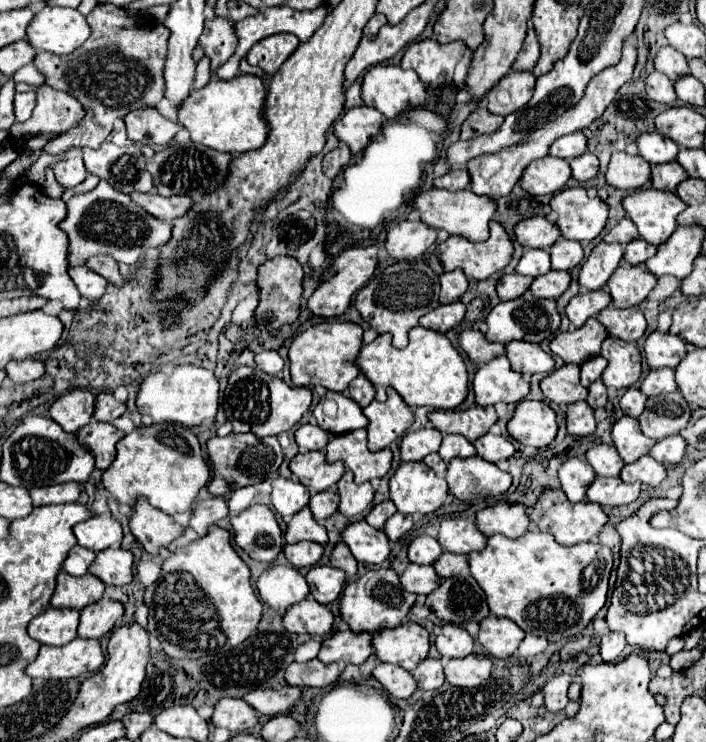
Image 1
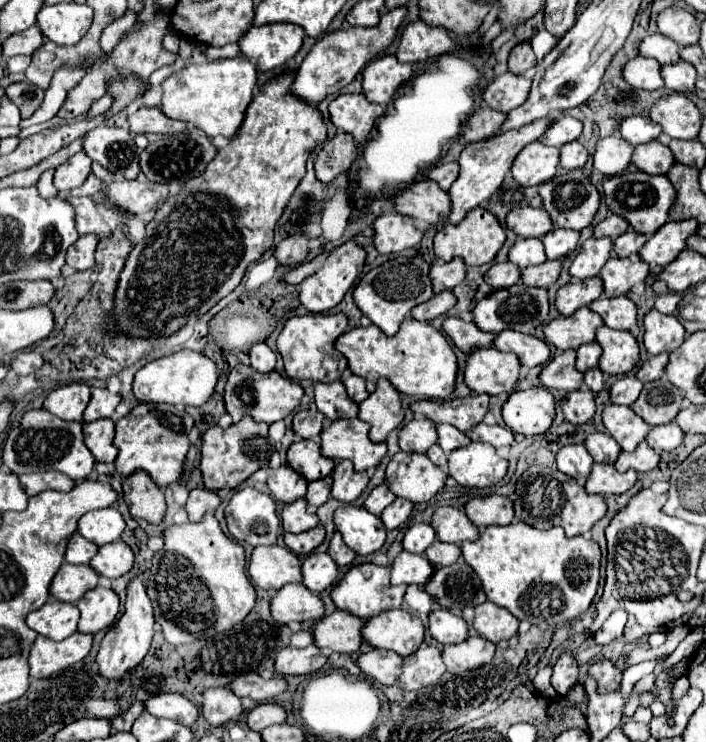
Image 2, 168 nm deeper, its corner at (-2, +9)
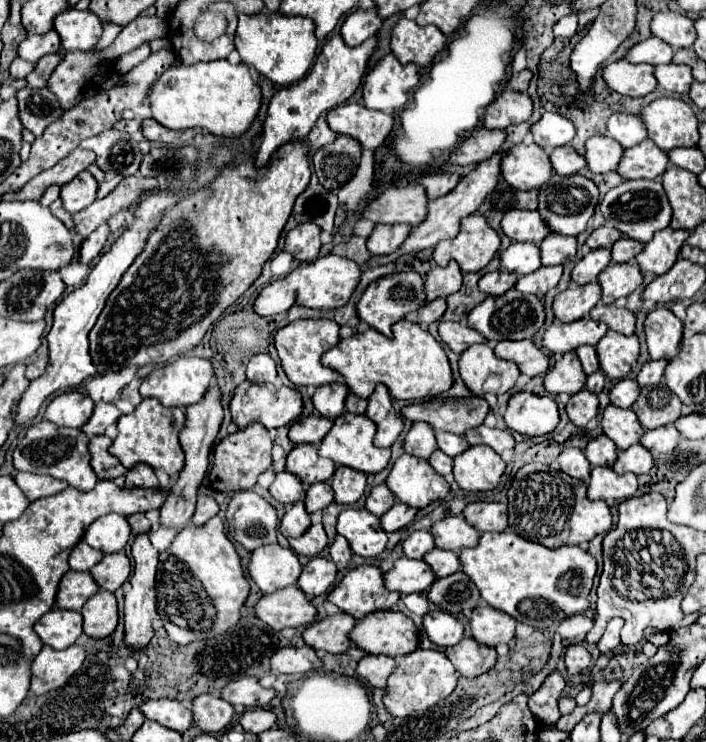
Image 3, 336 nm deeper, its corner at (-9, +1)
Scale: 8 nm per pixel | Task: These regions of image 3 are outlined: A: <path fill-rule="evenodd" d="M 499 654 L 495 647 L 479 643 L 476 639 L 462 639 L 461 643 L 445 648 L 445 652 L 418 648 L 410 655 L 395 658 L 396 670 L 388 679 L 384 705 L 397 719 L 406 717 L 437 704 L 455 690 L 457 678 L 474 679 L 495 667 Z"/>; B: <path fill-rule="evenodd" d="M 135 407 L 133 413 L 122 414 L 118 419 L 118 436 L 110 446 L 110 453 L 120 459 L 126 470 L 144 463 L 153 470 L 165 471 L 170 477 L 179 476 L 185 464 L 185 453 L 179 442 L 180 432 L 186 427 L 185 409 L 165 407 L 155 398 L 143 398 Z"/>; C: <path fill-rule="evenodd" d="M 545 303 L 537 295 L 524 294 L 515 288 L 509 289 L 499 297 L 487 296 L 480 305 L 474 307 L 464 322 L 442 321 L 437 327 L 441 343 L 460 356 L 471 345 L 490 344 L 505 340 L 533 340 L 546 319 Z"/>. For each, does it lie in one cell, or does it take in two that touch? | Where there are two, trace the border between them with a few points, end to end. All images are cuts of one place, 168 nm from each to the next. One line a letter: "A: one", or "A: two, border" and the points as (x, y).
A: two, border (445, 652), (446, 657), (458, 676)
B: one
C: two, border (465, 322), (477, 330), (488, 343)

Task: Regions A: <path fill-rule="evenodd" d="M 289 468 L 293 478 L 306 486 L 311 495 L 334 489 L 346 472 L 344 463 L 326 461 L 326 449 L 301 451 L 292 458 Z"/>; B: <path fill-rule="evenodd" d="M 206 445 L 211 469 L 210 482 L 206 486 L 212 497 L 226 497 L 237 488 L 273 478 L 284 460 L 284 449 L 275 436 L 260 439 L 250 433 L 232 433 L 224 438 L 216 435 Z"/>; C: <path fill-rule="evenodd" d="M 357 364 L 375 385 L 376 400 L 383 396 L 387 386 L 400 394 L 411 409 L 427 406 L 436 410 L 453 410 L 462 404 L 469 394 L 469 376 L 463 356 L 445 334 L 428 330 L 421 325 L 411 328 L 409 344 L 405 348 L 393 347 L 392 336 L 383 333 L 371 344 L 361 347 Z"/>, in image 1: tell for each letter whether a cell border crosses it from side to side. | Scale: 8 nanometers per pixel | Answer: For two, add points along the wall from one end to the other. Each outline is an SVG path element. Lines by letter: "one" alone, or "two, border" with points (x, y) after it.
A: one
B: one
C: one

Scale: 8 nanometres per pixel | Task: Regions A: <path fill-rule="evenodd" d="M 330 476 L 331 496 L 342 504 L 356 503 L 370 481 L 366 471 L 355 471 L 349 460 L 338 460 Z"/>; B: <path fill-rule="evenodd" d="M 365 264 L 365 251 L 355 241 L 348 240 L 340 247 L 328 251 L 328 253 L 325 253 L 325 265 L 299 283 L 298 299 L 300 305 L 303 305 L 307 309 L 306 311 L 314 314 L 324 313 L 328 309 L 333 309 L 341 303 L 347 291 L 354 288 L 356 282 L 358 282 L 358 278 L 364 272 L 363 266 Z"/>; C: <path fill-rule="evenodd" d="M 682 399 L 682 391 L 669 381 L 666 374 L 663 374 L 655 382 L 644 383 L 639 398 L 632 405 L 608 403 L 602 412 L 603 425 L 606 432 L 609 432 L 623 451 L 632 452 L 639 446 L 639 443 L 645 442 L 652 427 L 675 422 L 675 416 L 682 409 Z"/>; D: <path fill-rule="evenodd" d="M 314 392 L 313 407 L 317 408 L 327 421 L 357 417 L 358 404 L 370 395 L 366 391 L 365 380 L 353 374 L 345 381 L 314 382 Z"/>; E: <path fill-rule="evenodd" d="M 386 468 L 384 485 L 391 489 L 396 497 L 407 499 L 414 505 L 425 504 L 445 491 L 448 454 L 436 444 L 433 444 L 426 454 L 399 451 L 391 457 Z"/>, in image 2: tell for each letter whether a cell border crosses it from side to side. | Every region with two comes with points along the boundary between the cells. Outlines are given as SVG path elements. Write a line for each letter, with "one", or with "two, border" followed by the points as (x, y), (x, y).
A: one
B: one
C: two, border (630, 405), (631, 409), (640, 418), (652, 426)
D: two, border (344, 381), (343, 386), (346, 394), (358, 403)
E: two, border (426, 453), (435, 464), (446, 471)

